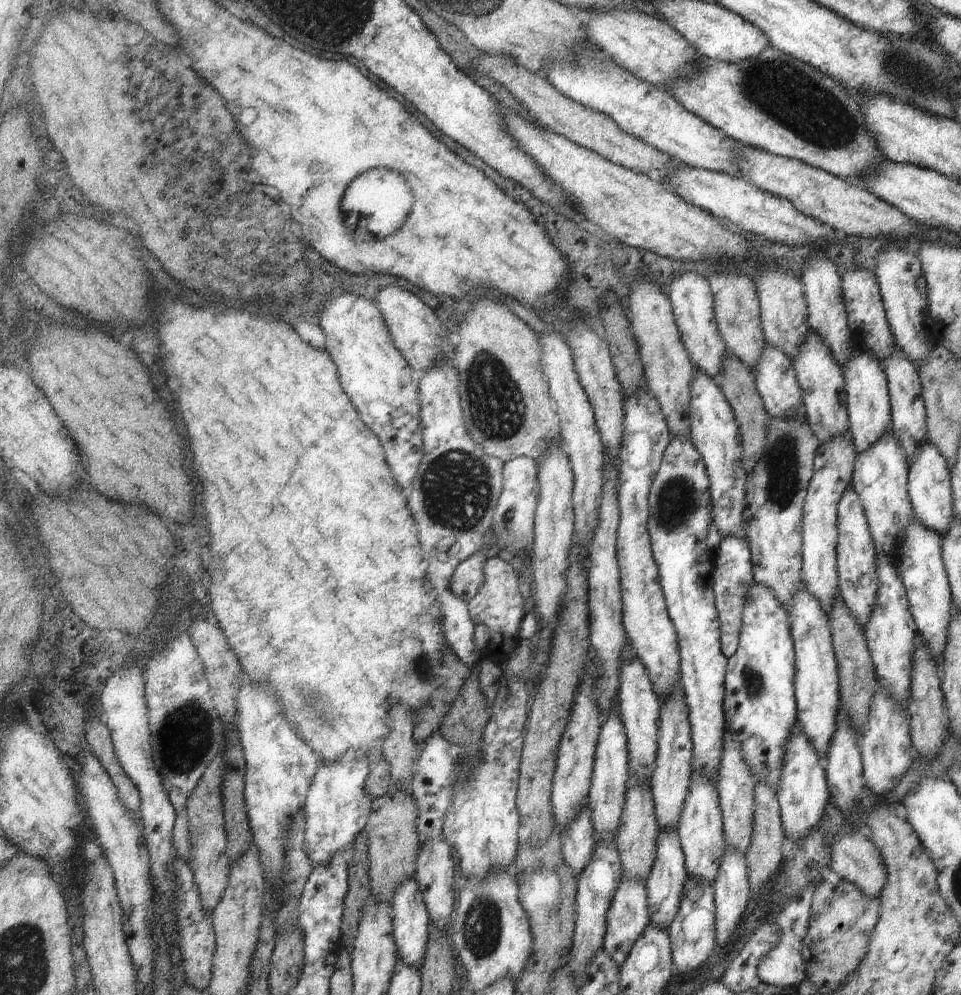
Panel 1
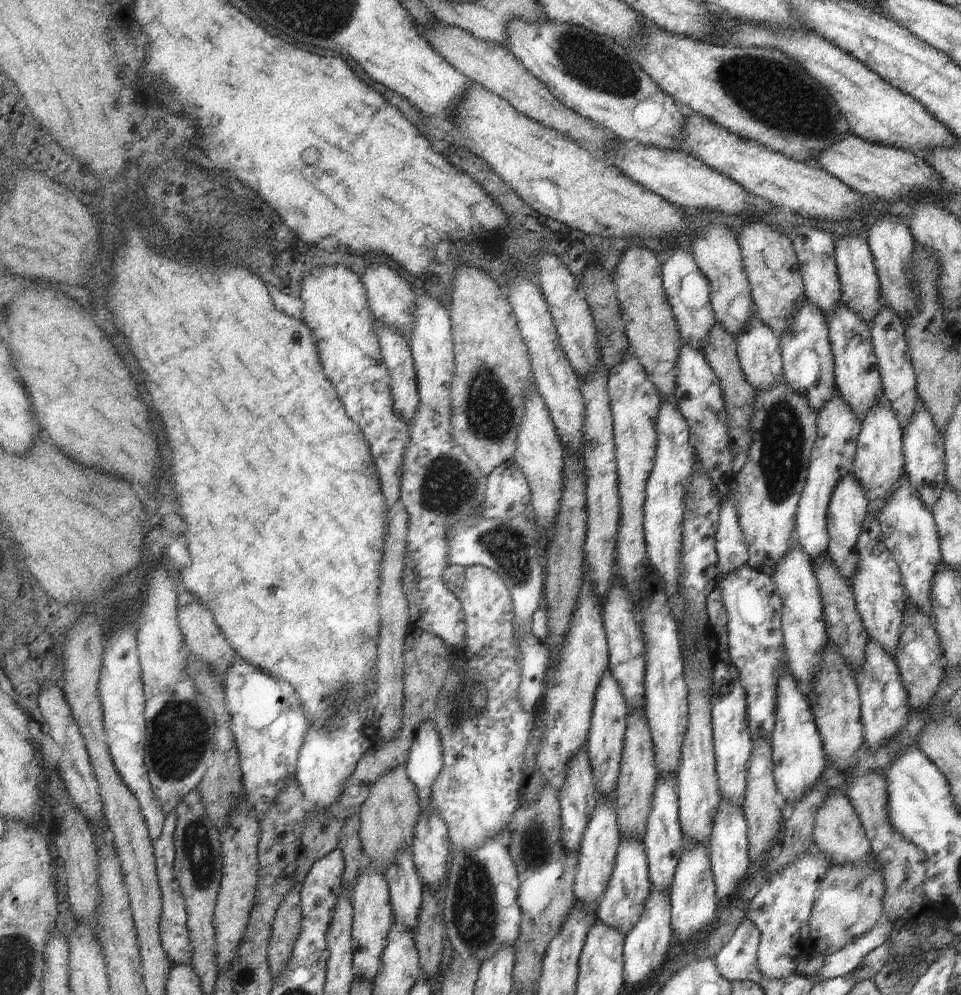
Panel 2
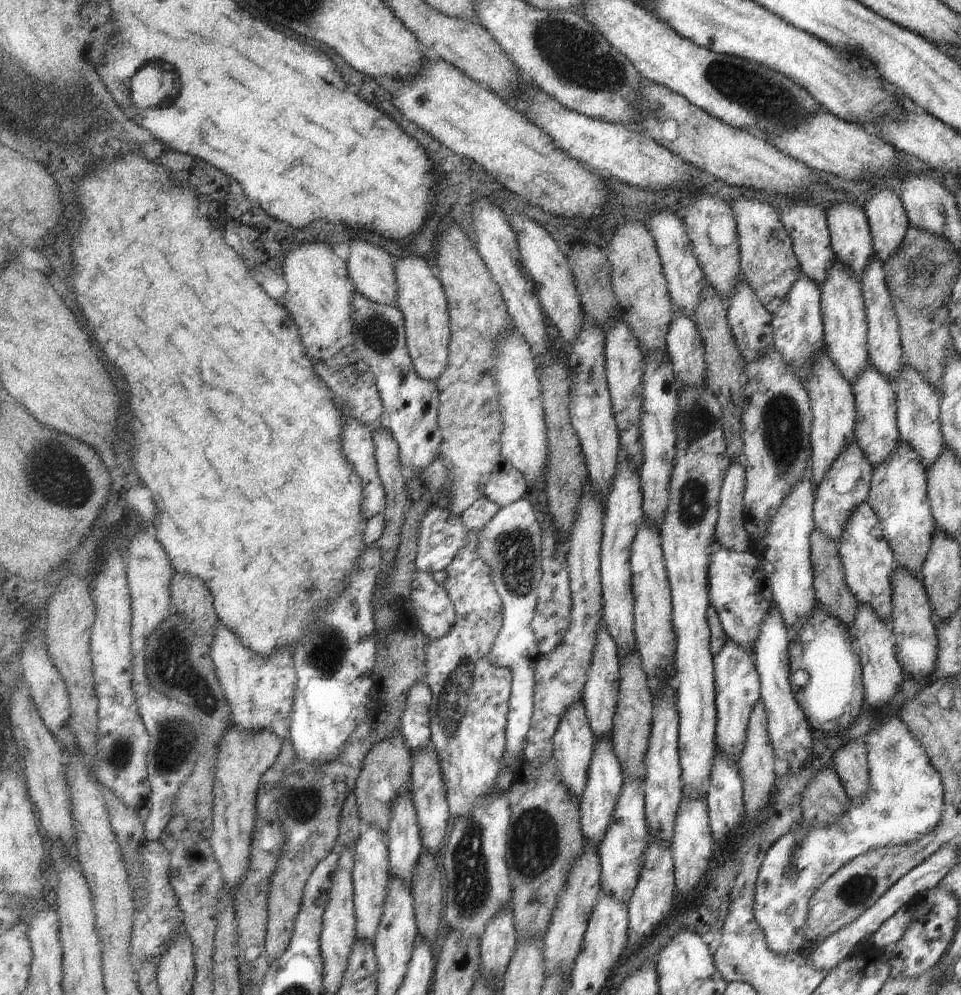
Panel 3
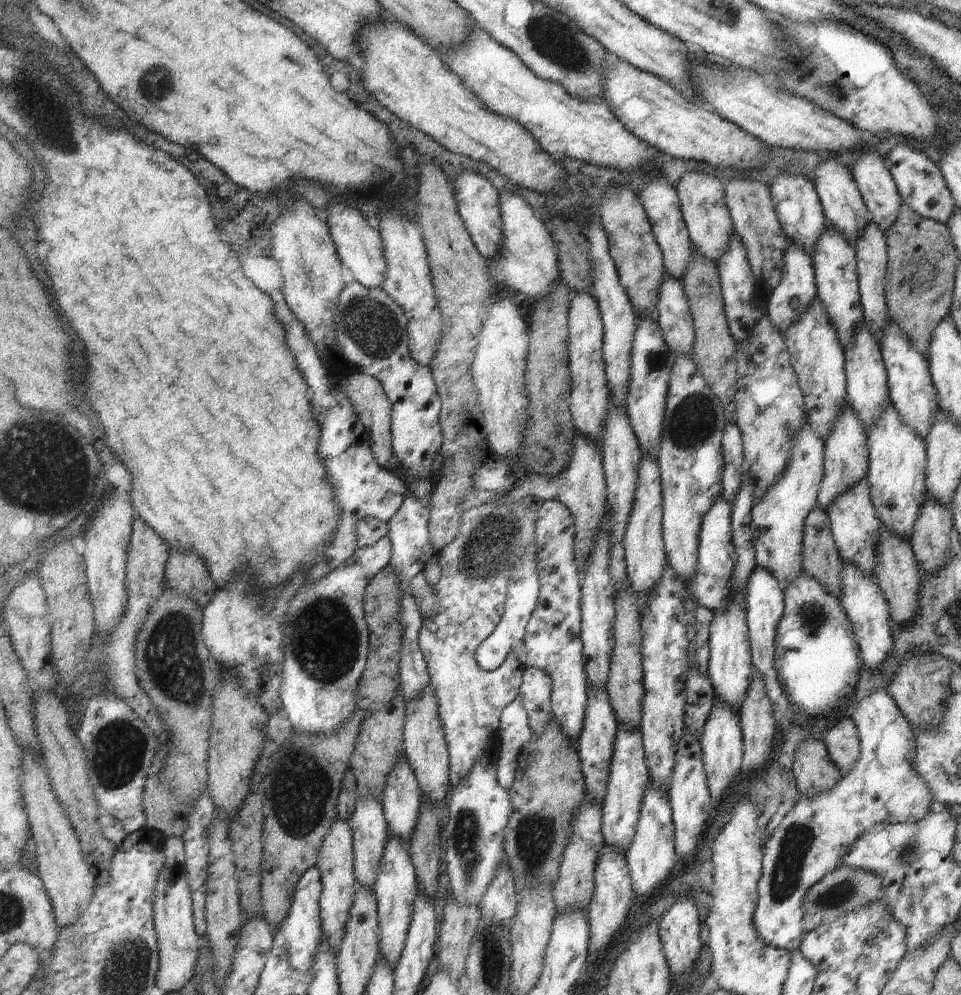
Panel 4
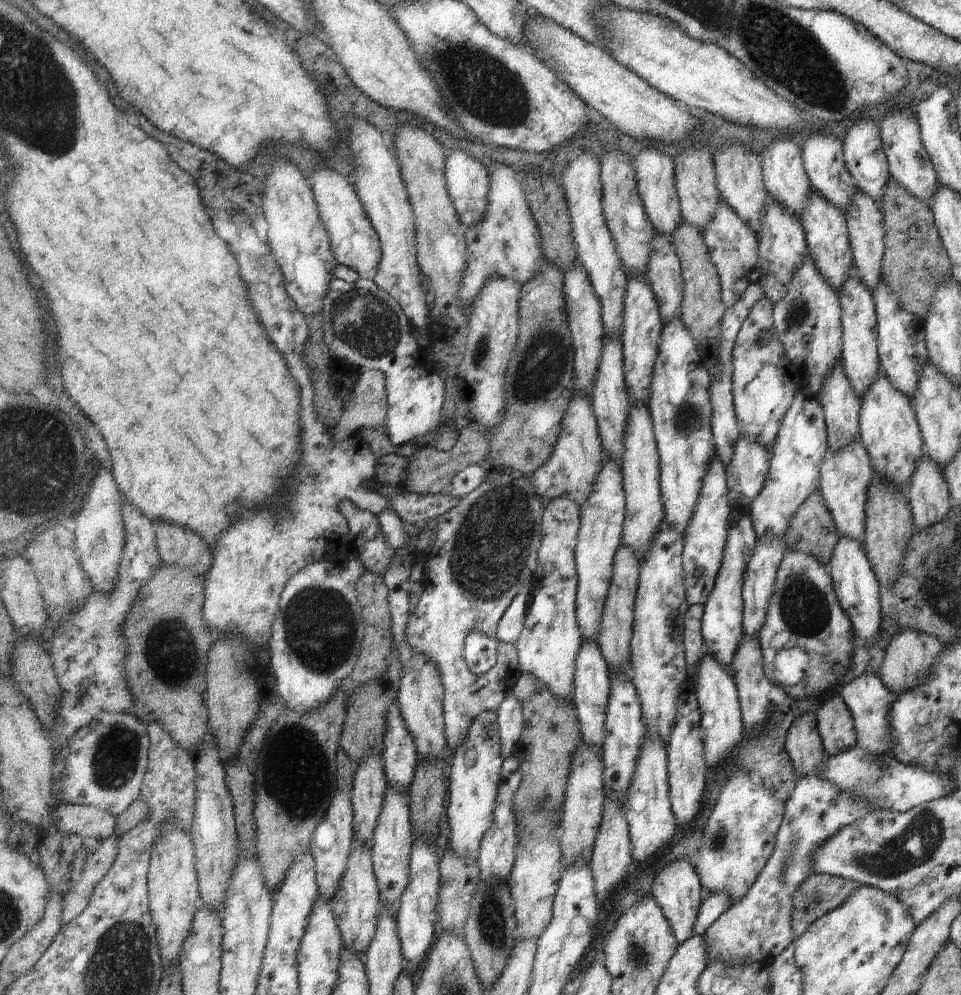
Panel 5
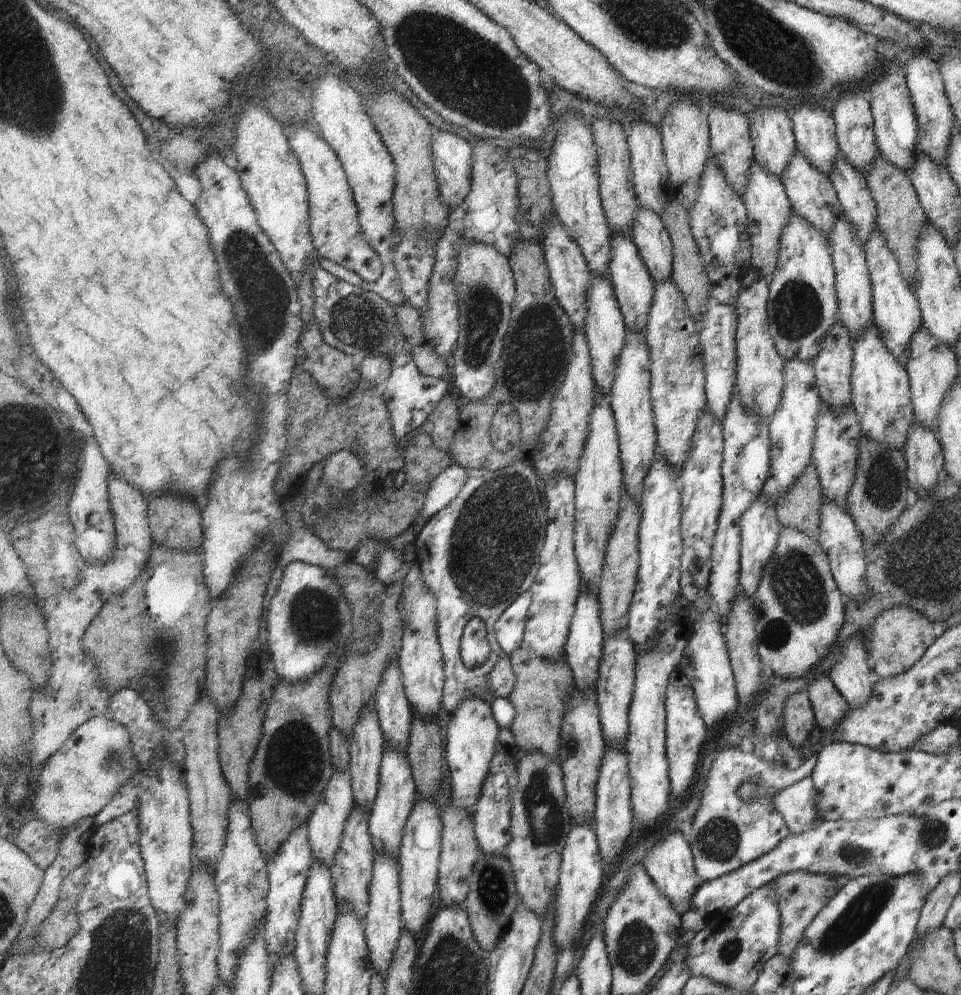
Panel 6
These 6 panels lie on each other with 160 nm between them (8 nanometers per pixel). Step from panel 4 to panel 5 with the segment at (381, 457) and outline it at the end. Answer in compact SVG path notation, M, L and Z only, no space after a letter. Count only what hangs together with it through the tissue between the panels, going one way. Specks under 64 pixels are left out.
M364 370L354 386L353 398L343 404L335 434L338 441L356 437L363 429L385 427L388 409L386 376L381 371Z

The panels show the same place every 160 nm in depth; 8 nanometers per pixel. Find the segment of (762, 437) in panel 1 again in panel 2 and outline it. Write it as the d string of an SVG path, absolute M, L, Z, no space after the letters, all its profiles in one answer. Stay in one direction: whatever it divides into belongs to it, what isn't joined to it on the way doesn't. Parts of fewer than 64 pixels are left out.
M714 324L709 332L708 344L701 351L717 376L721 392L723 392L724 408L728 418L728 432L732 440L730 467L736 474L748 460L747 448L751 448L752 444L752 436L749 436L749 425L752 420L752 412L754 410L752 406L757 391L747 384L748 379L744 372L741 372L736 341L723 327Z

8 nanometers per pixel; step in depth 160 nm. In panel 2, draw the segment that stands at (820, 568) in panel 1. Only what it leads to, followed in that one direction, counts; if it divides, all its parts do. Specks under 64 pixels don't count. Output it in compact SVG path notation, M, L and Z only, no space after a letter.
M839 396L832 397L827 403L816 412L816 439L812 444L810 455L807 463L806 479L798 498L795 513L794 542L801 547L801 550L807 555L813 568L813 562L826 552L828 536L826 531L827 505L836 487L837 481L847 473L850 473L852 460L856 449L856 436L860 429L860 422L853 414L853 411L841 400Z

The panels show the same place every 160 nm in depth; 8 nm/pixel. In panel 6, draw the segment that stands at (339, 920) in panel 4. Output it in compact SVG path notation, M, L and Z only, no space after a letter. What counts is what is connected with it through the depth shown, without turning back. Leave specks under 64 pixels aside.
M334 766L333 778L329 781L322 799L317 803L315 812L307 822L312 853L317 861L324 863L329 868L332 868L336 862L336 856L340 852L341 843L344 842L345 827L356 807L352 787L352 774L348 771L337 771Z

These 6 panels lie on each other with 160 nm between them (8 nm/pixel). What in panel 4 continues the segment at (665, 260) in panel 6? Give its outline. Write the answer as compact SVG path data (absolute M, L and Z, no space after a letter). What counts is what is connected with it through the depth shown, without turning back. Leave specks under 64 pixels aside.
M667 275L656 312L661 334L675 356L690 354L695 332L691 305L682 280Z

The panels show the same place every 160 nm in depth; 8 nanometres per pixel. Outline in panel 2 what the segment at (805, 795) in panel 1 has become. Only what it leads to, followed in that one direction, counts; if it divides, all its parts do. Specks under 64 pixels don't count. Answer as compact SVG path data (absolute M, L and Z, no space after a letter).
M785 662L780 669L780 678L776 687L776 711L770 734L772 775L776 792L780 794L785 804L791 806L822 777L825 768L823 765L825 754L812 719L810 706L806 698L799 692Z

